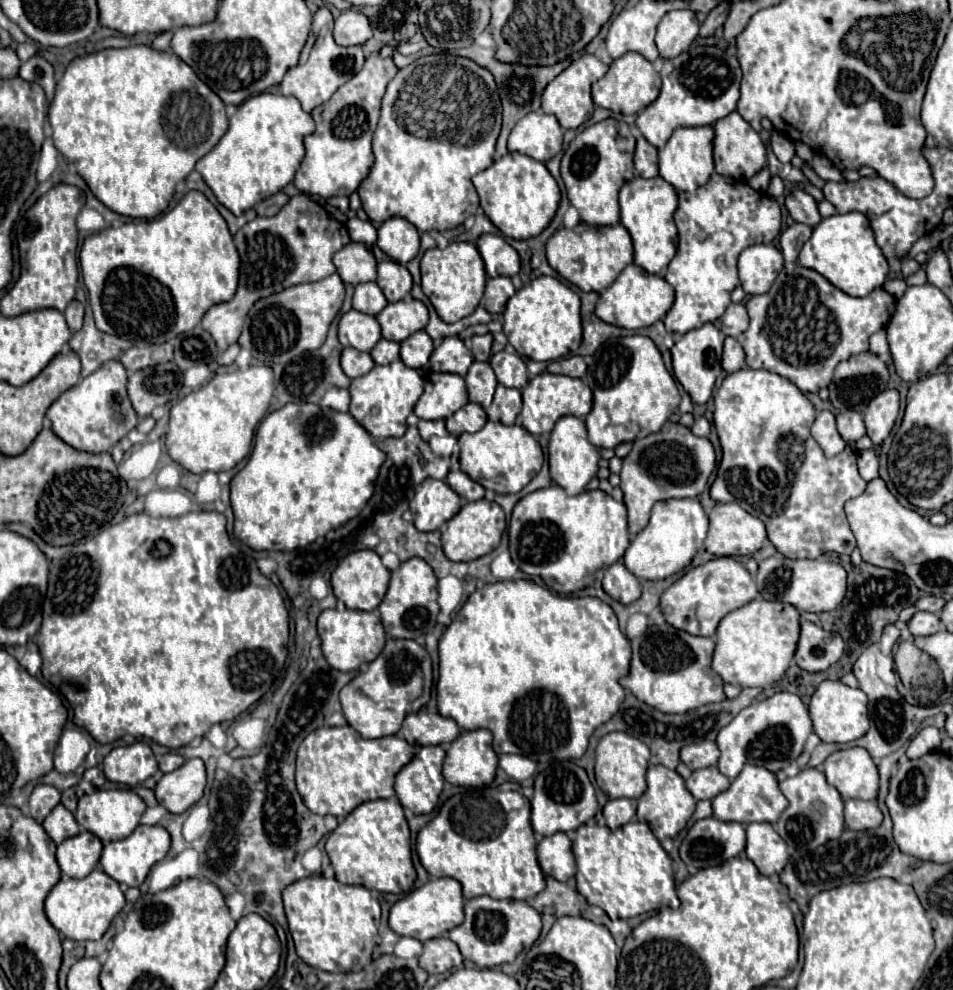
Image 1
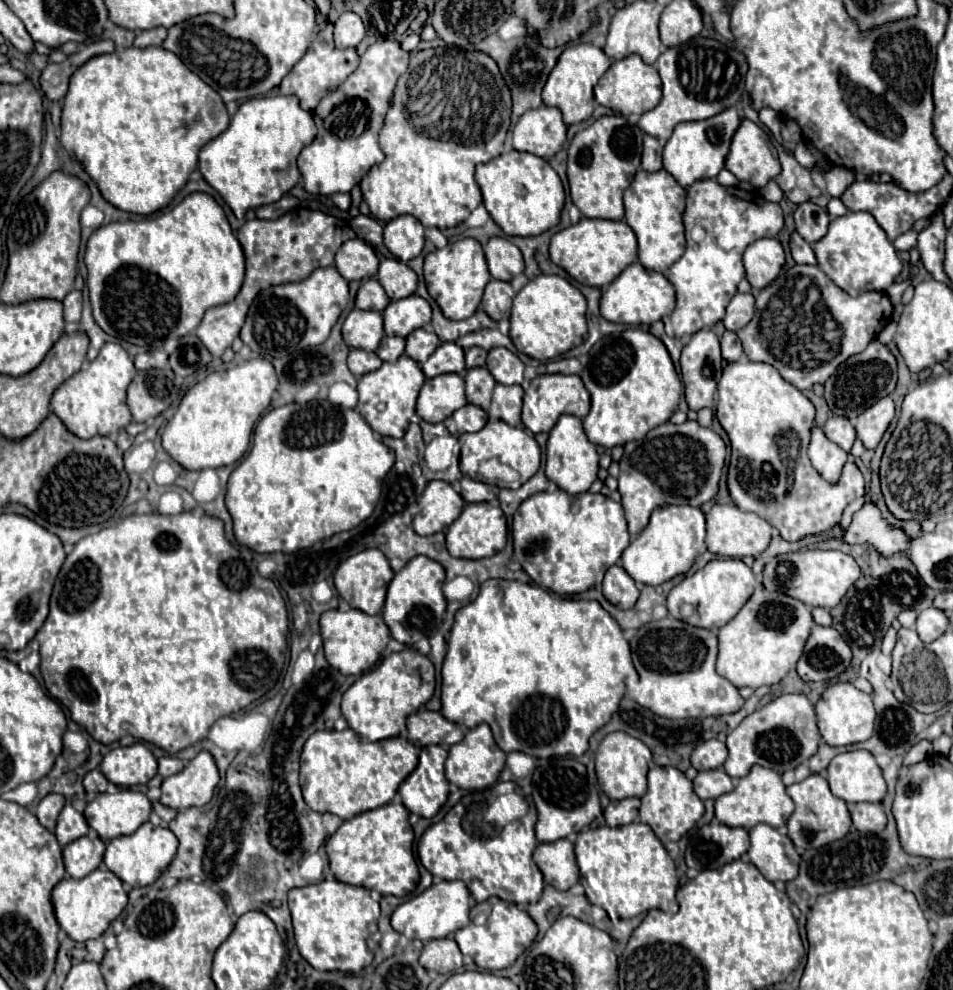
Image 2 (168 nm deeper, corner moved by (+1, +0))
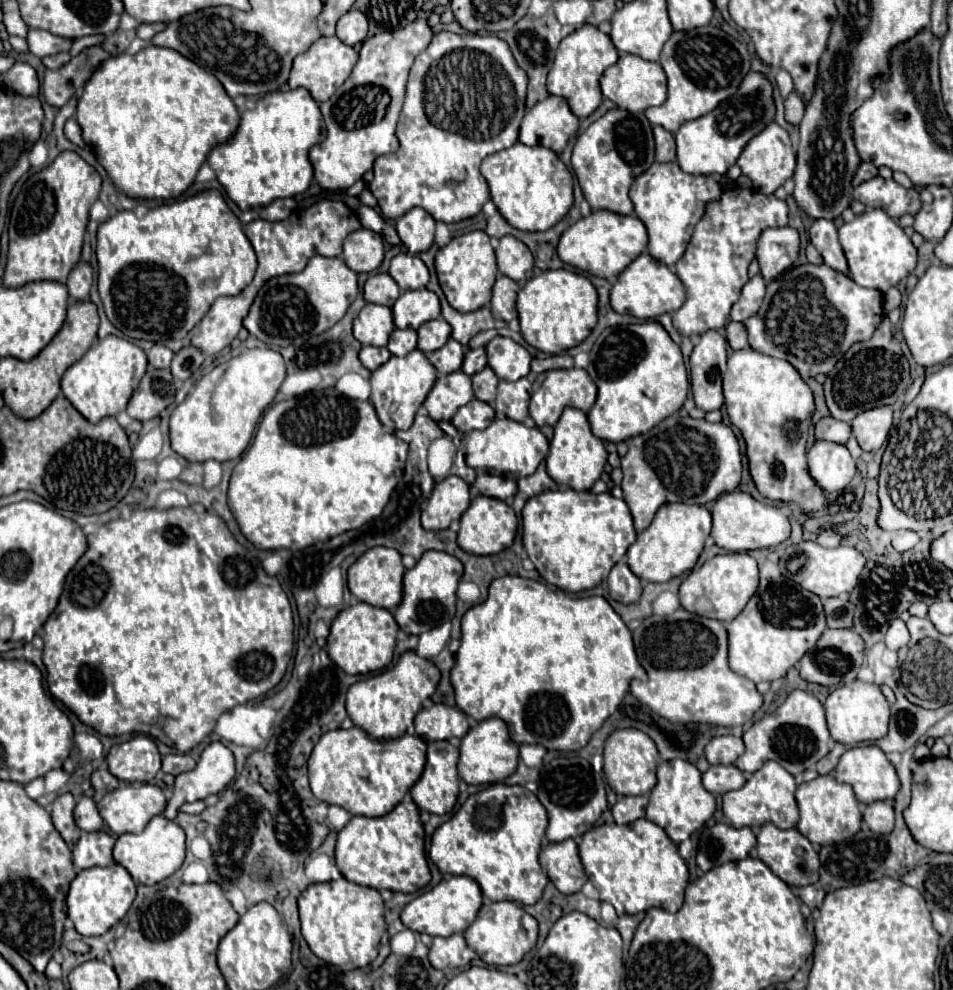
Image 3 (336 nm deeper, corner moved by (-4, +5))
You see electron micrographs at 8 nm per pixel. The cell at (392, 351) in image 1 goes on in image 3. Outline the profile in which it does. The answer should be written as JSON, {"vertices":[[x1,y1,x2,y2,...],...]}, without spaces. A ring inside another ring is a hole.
{"vertices":[[394,329,386,347,392,355,410,353,412,349,416,349,416,331,414,329]]}

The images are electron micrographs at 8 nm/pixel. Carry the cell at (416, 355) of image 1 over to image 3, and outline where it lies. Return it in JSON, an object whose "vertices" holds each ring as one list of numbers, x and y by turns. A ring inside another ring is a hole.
{"vertices":[[432,319,426,321,420,329,418,329,418,349,428,355,436,349,440,349,448,337,450,337,450,325,444,319]]}

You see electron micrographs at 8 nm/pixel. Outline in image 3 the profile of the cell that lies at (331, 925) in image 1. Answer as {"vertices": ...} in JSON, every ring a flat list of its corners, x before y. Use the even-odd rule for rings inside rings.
{"vertices":[[340,877,306,887,298,897,298,907,302,935,318,959,340,969,362,969,376,959,380,937,386,931,384,901,376,889]]}

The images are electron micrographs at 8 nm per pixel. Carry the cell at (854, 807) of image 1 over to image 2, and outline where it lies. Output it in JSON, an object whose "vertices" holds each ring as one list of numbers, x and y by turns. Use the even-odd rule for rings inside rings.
{"vertices":[[871,802,849,804,849,812,851,812,855,828,861,832,877,834,887,826,887,816,885,816,881,804,871,804]]}

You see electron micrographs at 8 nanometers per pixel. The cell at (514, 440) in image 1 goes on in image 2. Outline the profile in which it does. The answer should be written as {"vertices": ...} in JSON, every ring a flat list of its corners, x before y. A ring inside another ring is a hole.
{"vertices":[[501,420,487,422,485,428,479,432,459,436,459,444,461,444,461,472,467,474,469,478,477,476,479,462,487,458,497,458,499,462,509,464,513,470,521,474,521,482,529,480,539,470,539,464,541,464,541,450,534,435,522,426,509,426]]}

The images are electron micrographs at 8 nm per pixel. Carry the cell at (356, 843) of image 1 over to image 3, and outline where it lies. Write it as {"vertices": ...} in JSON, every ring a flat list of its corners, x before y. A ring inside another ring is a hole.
{"vertices":[[402,799,390,813,382,817,352,817,344,829,338,831,336,841,336,867,340,873,358,885,374,887,374,889,390,889,402,893,414,893,430,883,430,871,424,853,424,827,420,823,418,807,412,799]]}

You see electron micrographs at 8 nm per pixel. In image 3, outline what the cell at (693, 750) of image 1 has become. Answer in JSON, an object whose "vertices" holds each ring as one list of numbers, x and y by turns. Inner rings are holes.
{"vertices":[[734,735,714,737,704,749,704,757,708,759,710,765,716,765,716,763,732,765,742,753,744,753,744,743,740,737,734,737]]}

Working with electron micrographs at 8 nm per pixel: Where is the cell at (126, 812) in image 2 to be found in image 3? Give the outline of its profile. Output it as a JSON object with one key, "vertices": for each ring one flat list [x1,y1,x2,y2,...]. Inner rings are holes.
{"vertices":[[128,783,106,793,98,801,98,811,112,833,142,833,146,823,160,815,166,797,160,787,150,783]]}

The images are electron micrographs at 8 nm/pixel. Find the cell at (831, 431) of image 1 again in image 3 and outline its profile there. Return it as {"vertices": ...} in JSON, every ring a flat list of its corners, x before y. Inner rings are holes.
{"vertices":[[816,441,812,445,812,449,808,451,808,469,810,475,814,477,814,481,826,491,842,491,844,487,850,485,854,473,856,473,856,461,850,457,850,451,846,449,846,445,840,443,832,443,832,441]]}

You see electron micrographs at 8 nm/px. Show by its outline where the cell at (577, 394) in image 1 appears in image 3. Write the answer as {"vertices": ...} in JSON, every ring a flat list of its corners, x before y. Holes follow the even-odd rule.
{"vertices":[[576,367,544,371,536,377,532,387,534,387,534,393,530,399,530,417,536,421,538,427,544,427,544,425,554,427,556,421,560,419,564,407,576,407,576,409,588,413,596,401,596,385,592,383,592,379,588,377,588,373,584,369,576,369]]}

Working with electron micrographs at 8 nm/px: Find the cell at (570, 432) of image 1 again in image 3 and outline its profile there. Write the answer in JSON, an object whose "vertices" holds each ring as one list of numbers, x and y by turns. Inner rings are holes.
{"vertices":[[564,409,560,421,554,427,554,437,550,441,550,453,546,459,548,475,560,485,568,485,576,491,588,491,600,479,606,465,606,457,608,453,604,449,604,443,592,435,586,415,580,409]]}

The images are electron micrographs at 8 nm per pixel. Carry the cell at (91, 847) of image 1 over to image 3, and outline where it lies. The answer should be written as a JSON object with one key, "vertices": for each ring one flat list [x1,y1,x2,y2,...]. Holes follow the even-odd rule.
{"vertices":[[96,831,96,833,82,833,80,839,72,847,74,867,90,869,90,867,108,867,112,863,110,847,114,847,114,837]]}

